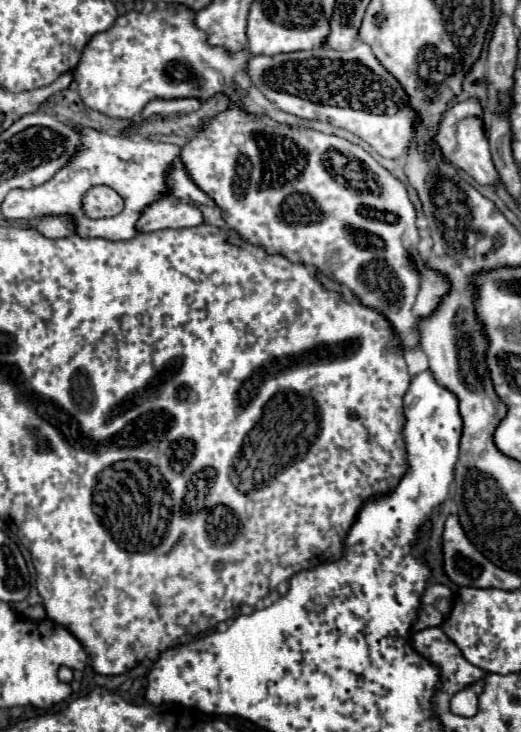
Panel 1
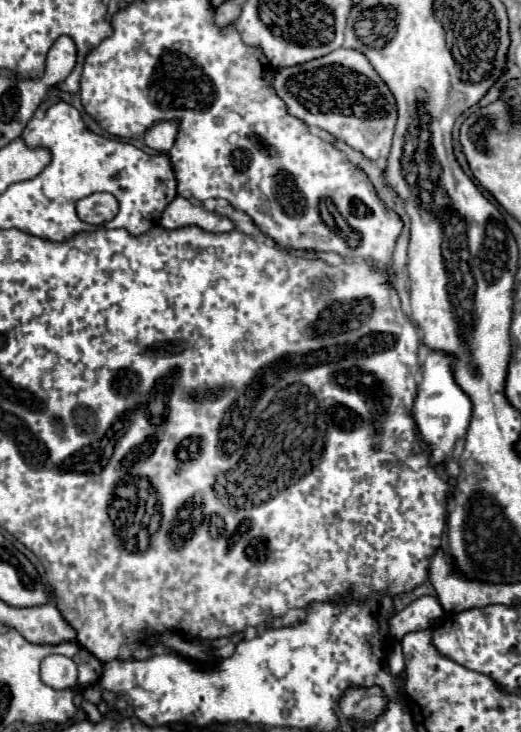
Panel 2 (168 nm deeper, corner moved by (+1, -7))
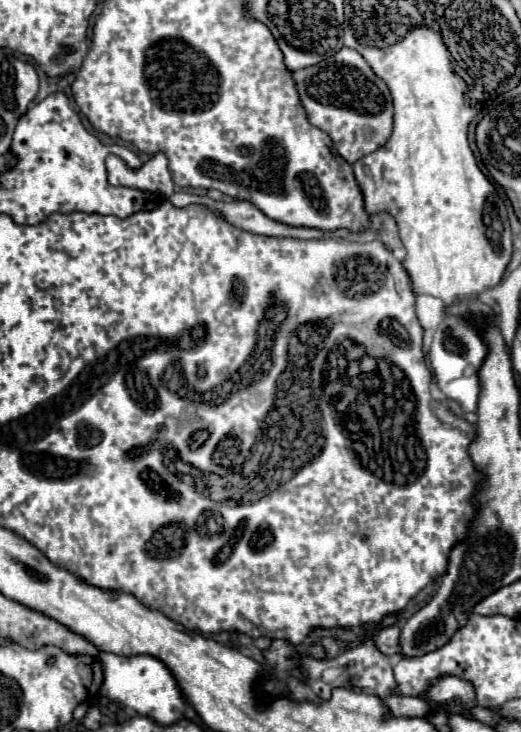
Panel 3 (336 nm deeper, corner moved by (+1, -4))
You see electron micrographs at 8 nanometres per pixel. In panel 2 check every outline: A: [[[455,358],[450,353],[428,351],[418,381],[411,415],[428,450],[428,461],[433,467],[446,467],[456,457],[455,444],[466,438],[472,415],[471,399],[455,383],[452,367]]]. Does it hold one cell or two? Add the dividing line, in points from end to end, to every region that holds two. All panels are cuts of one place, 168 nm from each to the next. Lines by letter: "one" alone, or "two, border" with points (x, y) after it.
A: one

